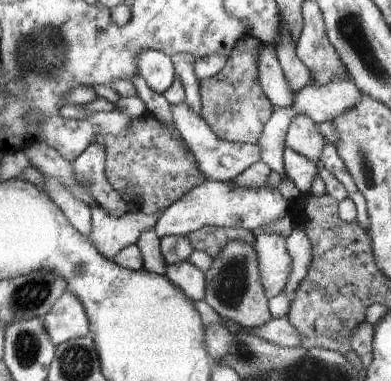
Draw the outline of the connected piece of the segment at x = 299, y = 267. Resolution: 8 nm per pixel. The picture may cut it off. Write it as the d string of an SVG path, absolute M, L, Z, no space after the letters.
M294 225L294 230L286 239L286 250L288 254L291 254L292 268L283 293L292 297L300 283L306 278L312 262L312 245L311 242L308 242L308 236L304 234L302 226Z

